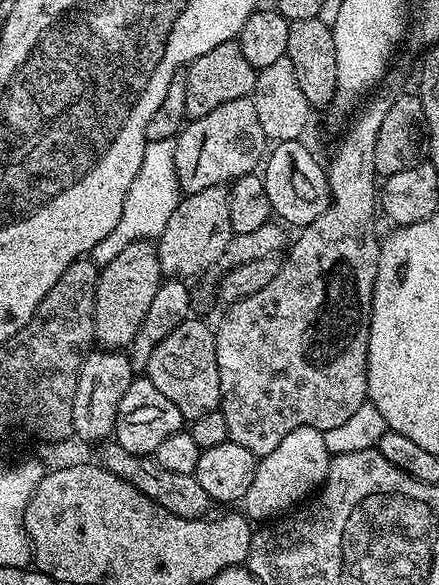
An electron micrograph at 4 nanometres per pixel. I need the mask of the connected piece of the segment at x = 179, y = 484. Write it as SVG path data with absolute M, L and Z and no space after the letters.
M114 441L104 442L100 447L103 447L97 456L100 467L121 477L126 483L134 485L141 493L145 493L145 497L149 497L157 505L169 509L169 513L177 513L177 517L186 519L206 519L212 514L213 501L209 497L209 493L205 493L205 489L201 489L201 481L197 481L194 475L173 473L170 469L157 465L155 458L128 453Z

